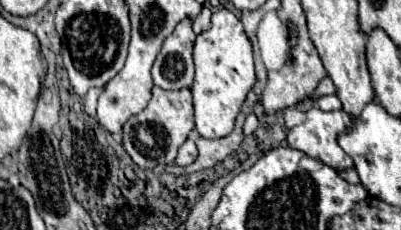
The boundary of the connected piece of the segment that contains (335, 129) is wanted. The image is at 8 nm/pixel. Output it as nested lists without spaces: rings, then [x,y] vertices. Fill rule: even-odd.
[[[318,107],[306,111],[306,121],[288,131],[288,145],[298,149],[336,171],[352,169],[352,159],[338,145],[338,135],[346,131],[350,125],[348,115],[344,111],[322,113]]]

